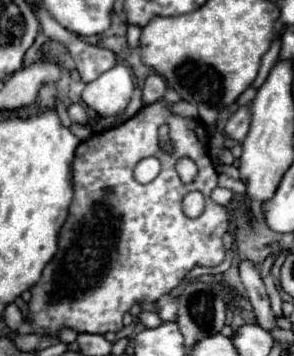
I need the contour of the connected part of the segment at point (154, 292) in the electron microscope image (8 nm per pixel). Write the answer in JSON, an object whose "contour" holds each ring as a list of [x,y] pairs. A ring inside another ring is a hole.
{"contour":[[[158,100],[142,106],[130,120],[102,132],[94,132],[90,138],[80,142],[74,160],[74,198],[68,208],[68,218],[58,234],[58,250],[42,270],[42,278],[30,288],[32,298],[28,302],[26,320],[32,332],[48,336],[58,336],[62,328],[88,334],[118,332],[122,330],[122,316],[132,308],[132,304],[142,300],[154,302],[176,288],[196,264],[218,266],[224,260],[226,250],[222,236],[230,226],[230,216],[224,206],[210,198],[210,192],[218,186],[218,172],[208,154],[208,146],[202,144],[200,136],[192,128],[206,126],[200,120],[178,116],[164,100]],[[162,124],[170,126],[170,140],[174,142],[172,154],[162,152],[158,146],[158,128]],[[148,156],[160,160],[160,174],[150,184],[138,184],[132,176],[134,166]],[[184,156],[192,158],[198,166],[198,176],[190,184],[184,184],[176,172],[176,162]],[[192,190],[200,190],[206,198],[206,208],[196,220],[190,220],[182,212],[182,198]]]}

